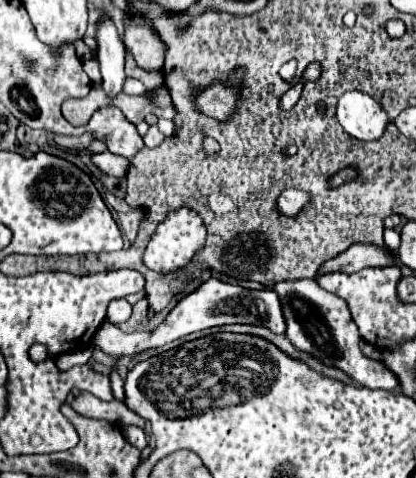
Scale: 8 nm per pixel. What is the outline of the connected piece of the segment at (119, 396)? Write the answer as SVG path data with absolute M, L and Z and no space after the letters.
M113 366L109 378L111 378L111 388L113 388L115 400L123 400L123 380L121 380L119 374L117 374L117 366Z

